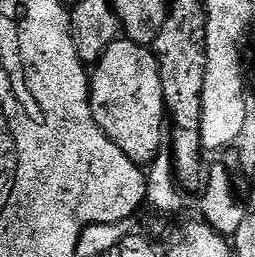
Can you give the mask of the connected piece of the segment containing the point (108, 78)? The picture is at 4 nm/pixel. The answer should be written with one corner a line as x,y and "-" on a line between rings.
120,37
105,49
89,75
91,112
97,125
134,163
147,165
165,143
165,108
161,73
150,46

